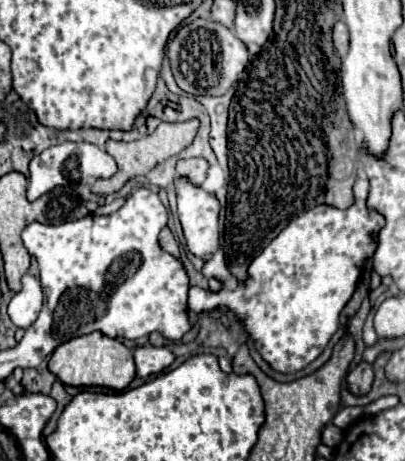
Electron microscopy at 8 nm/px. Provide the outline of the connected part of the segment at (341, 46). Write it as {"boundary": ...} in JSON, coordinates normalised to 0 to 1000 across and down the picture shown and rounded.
{"boundary":[[[832,46],[827,59],[822,59],[822,98],[827,98],[827,111],[842,124],[857,119],[857,106],[862,106],[862,67],[857,67],[857,54],[847,46]]]}

